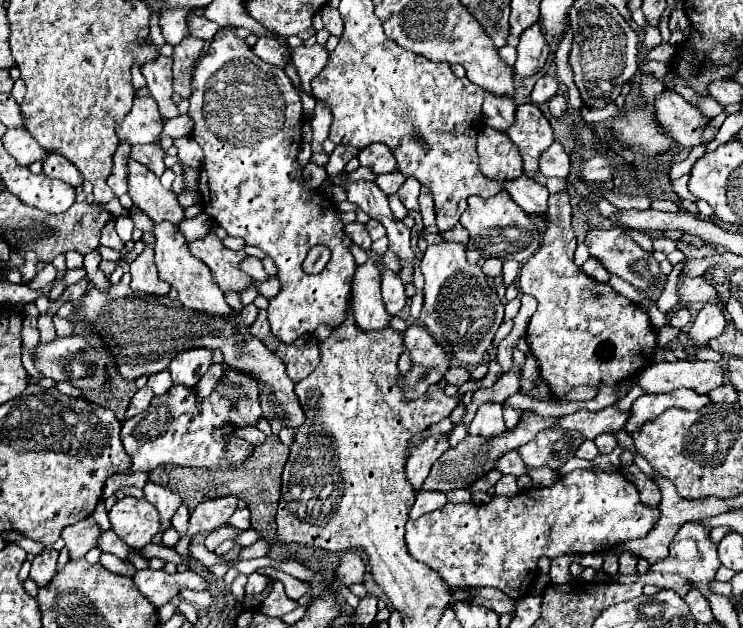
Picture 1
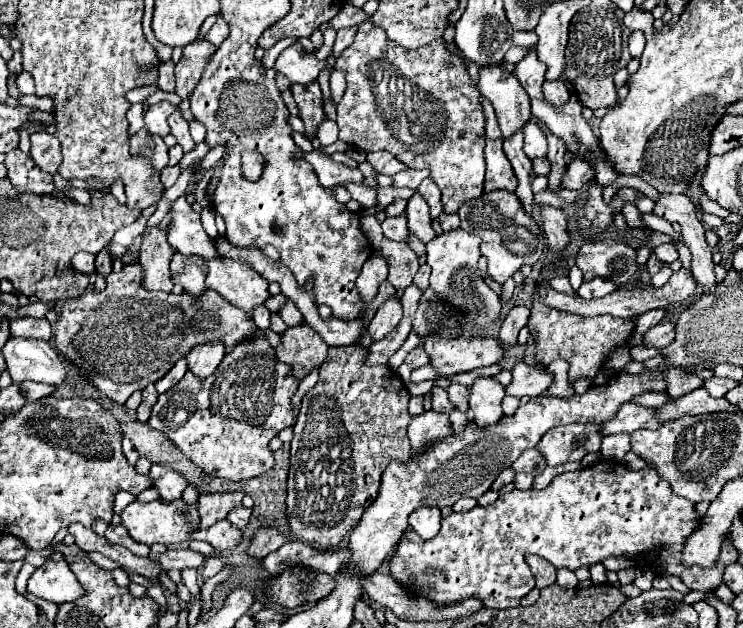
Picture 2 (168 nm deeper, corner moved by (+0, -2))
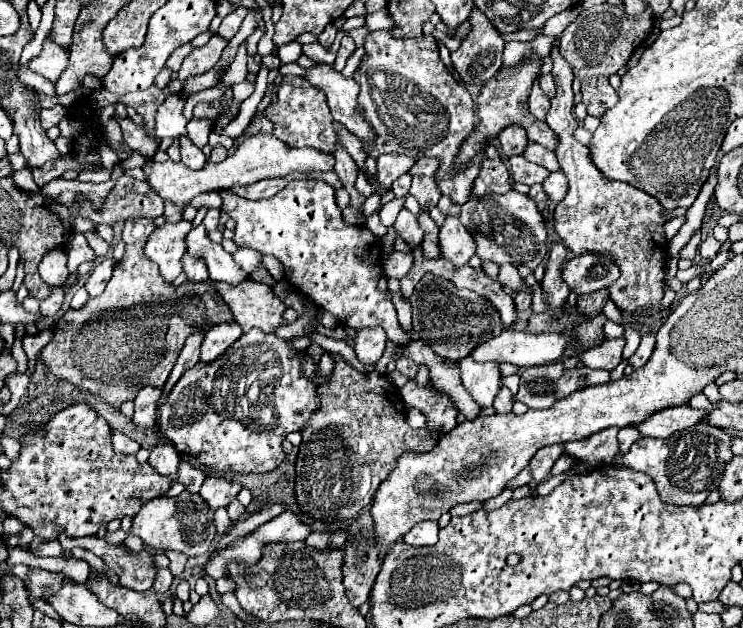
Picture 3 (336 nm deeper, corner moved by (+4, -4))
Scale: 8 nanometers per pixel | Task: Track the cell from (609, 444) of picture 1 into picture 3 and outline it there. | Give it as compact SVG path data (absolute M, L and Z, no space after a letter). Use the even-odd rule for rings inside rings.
M635 426L621 428L621 430L619 430L619 448L621 448L621 452L627 452L629 446L631 446L633 442L637 442L639 438L641 438L641 434L639 434L639 430L637 430Z

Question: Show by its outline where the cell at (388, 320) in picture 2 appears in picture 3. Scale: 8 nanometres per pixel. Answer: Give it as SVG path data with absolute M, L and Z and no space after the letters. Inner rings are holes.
M365 328L365 330L357 332L353 350L355 350L357 358L363 364L375 364L383 356L385 344L387 344L385 330L381 330L381 328Z

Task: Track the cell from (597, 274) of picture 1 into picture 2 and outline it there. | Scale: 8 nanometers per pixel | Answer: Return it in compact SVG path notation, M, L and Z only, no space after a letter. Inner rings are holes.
M587 280L581 284L581 288L577 290L577 294L585 300L591 300L591 298L599 298L599 296L607 296L615 290L615 284L609 282L609 280Z

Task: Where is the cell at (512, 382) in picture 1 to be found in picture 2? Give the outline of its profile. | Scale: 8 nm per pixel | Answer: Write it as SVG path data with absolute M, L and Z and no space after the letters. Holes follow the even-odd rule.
M517 362L513 366L513 380L509 386L505 386L505 394L509 396L539 396L549 384L551 384L551 374L547 370L535 370L535 376L531 376L531 370L535 368L529 368L527 364L523 362Z

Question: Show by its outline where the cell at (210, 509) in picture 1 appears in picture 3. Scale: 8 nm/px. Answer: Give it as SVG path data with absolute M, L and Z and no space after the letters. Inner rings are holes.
M207 476L199 494L211 506L211 510L217 510L221 506L229 506L237 498L239 490L241 490L241 484L229 482L219 476Z

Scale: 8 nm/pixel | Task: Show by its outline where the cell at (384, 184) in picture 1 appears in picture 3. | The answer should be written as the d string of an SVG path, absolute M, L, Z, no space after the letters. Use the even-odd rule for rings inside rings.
M419 158L417 164L409 170L411 176L433 176L437 172L437 158Z

